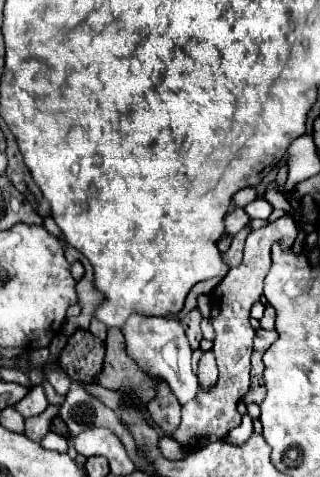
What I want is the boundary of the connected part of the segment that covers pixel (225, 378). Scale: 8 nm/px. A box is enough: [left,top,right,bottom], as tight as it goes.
[168,216,296,454]

